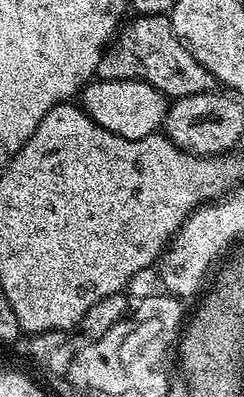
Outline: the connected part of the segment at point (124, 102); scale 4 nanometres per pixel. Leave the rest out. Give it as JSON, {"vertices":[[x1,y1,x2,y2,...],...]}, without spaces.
{"vertices":[[93,79,82,89,82,107,89,118,98,122,110,134,118,134,127,140,155,136,161,131,168,113,169,101,157,88,141,80]]}

